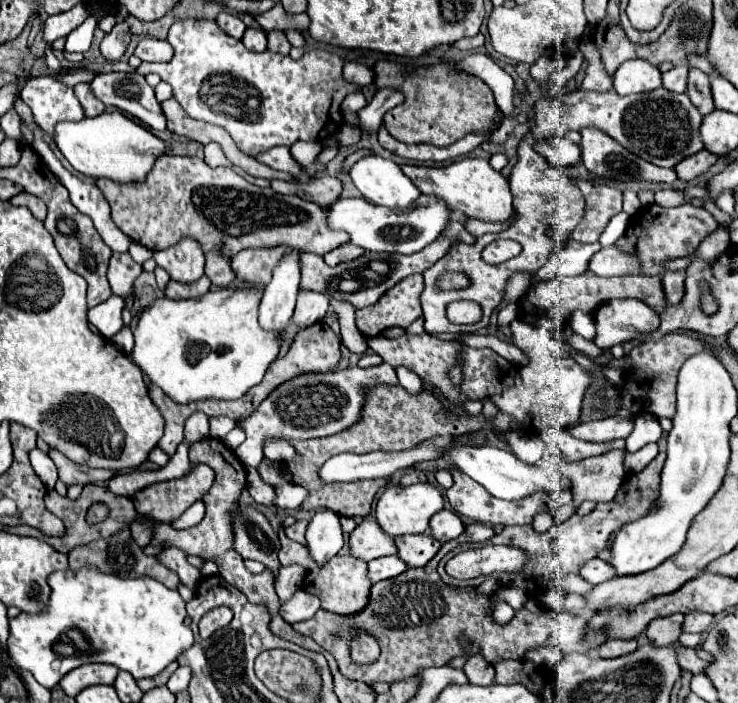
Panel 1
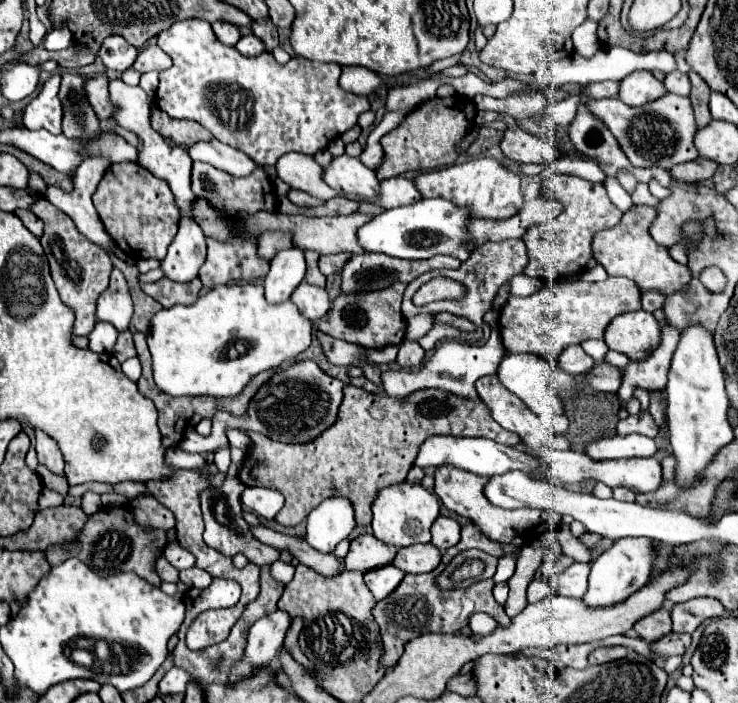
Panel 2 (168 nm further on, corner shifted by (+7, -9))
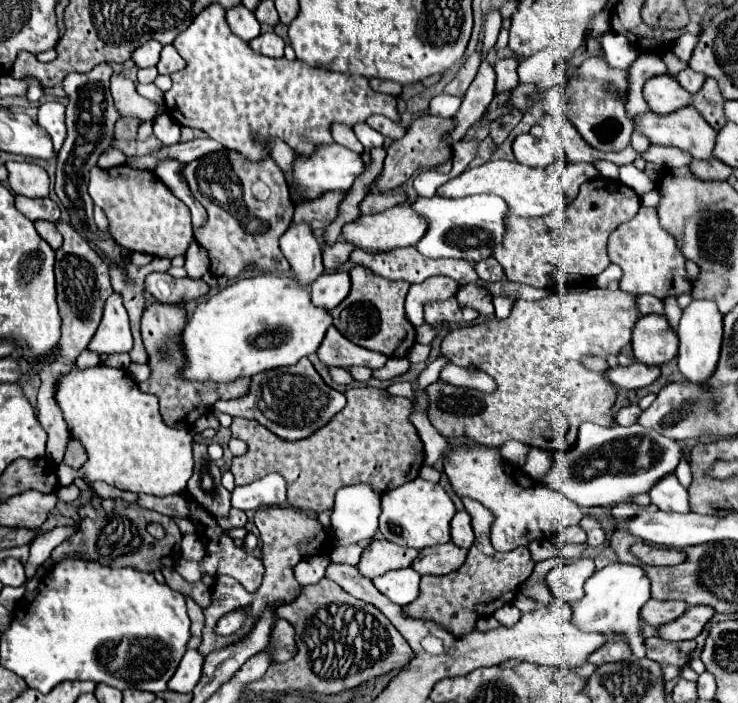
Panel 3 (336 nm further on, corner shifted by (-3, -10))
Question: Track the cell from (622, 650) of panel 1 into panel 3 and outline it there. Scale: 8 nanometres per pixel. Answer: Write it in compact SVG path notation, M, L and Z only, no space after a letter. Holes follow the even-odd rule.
M614 639L614 641L608 641L606 645L602 645L600 649L596 649L588 661L592 665L604 665L604 663L612 663L612 661L626 661L632 657L632 651L628 647L628 643L624 643L622 639Z

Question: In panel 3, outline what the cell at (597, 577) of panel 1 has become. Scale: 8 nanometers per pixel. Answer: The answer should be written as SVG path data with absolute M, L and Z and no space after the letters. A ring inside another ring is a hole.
M580 557L572 563L554 567L548 573L546 583L550 585L554 597L558 597L560 601L566 601L570 605L576 605L584 597L586 579L590 579L594 575L594 571L596 571L594 559Z

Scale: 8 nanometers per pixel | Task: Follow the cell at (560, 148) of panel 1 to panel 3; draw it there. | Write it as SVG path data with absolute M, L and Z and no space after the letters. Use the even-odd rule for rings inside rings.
M530 133L518 135L512 143L512 151L516 161L530 167L546 167L556 159L556 153L546 139L534 139Z

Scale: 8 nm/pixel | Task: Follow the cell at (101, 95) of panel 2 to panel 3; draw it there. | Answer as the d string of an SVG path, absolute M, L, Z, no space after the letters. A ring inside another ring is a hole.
M112 75L110 91L120 117L136 117L140 121L150 121L160 109L156 103L150 103L148 99L138 95L136 85L124 75Z

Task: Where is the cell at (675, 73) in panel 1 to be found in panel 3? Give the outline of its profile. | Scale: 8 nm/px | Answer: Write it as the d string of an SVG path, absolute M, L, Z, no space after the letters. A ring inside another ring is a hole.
M686 67L684 71L680 71L680 73L676 75L676 79L678 79L678 83L680 83L690 95L696 95L696 93L700 91L700 87L704 85L706 75L704 75L704 73L698 73L698 71L692 71L690 67Z

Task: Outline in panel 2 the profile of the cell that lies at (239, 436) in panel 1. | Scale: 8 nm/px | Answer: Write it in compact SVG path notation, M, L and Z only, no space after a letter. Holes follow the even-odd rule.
M224 448L224 450L216 452L216 454L214 454L214 464L216 464L218 472L226 474L226 472L228 472L228 468L230 468L230 450L228 450L228 448Z

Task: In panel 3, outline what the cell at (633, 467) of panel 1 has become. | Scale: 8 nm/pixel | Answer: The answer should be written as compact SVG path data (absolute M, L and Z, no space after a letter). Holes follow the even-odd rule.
M668 475L668 479L660 479L660 483L656 483L656 487L648 491L648 495L650 501L662 511L680 511L680 513L690 511L688 491L682 487L676 475Z

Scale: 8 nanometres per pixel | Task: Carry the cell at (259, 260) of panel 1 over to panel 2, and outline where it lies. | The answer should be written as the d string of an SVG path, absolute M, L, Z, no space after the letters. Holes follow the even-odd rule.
M268 230L260 236L258 240L258 254L264 256L266 260L272 260L274 254L282 248L292 246L292 236L290 232L280 232L280 230Z

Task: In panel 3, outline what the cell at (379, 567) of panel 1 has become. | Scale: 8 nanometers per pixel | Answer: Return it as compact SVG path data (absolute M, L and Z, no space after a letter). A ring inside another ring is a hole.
M398 569L384 573L382 577L372 579L376 589L386 595L390 601L398 605L406 605L418 597L418 583L420 583L420 573L414 569Z

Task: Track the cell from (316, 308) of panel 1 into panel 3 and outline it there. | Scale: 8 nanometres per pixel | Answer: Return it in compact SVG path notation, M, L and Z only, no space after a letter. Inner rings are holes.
M346 271L324 273L310 289L300 287L286 275L256 275L218 287L218 291L198 303L196 311L186 319L186 327L180 335L184 355L184 365L178 373L180 379L230 383L258 375L260 371L294 365L302 357L316 353L326 329L332 325L328 311L350 293L350 275Z

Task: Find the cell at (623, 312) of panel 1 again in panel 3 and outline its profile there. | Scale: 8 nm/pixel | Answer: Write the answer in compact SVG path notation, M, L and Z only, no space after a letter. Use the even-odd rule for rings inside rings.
M642 315L632 331L632 347L636 361L660 367L676 357L678 337L664 315Z

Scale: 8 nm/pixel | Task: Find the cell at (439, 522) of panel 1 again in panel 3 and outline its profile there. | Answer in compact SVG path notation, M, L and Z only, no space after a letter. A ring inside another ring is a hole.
M458 511L450 523L450 535L452 535L452 543L456 547L468 549L474 543L474 533L470 527L470 515L466 511Z

